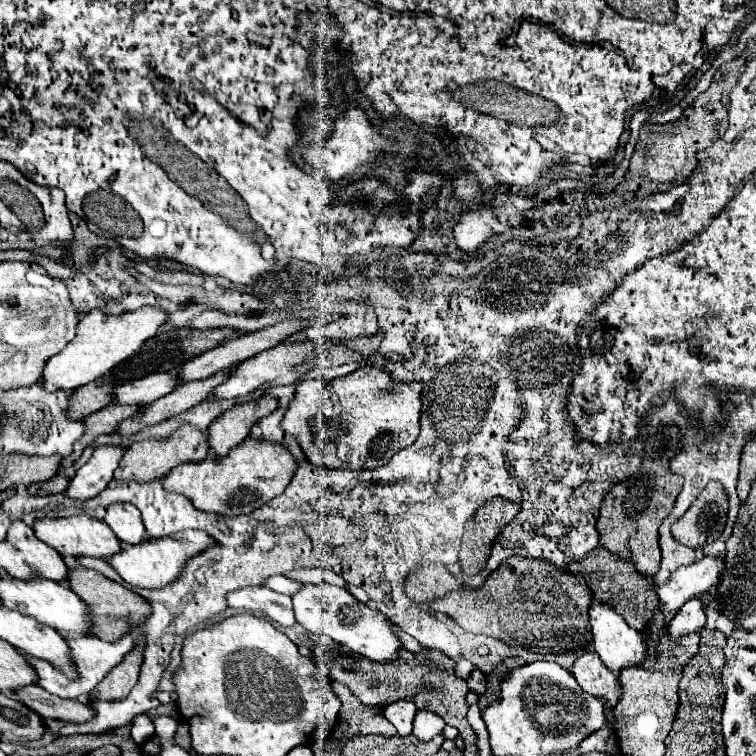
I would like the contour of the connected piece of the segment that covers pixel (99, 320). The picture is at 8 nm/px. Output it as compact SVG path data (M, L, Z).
M149 305L139 307L139 309L135 309L135 311L125 311L125 313L121 313L119 317L117 317L117 315L107 315L107 313L103 313L101 309L93 309L93 311L85 313L85 317L83 317L83 319L79 321L79 325L77 325L77 335L75 335L75 339L69 341L69 343L65 345L65 349L63 349L59 355L55 355L55 357L51 357L51 359L47 361L47 365L45 365L45 369L43 369L45 387L47 387L49 391L57 391L57 389L69 389L69 391L73 391L73 389L77 389L77 387L81 387L81 385L91 383L91 381L97 379L97 377L103 377L103 375L105 375L107 371L111 371L115 365L119 365L121 361L125 361L125 359L129 359L133 353L137 353L139 347L141 347L147 339L153 339L153 337L157 335L159 327L165 323L165 319L167 319L167 313L165 313L161 307L149 307Z

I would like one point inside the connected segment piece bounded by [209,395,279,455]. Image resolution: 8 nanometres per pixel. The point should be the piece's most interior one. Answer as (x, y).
(233, 426)

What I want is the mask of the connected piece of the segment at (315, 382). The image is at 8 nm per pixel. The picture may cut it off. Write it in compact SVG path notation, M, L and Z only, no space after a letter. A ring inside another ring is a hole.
M363 365L363 367L359 367L357 371L353 371L353 373L349 373L349 375L335 377L335 379L329 379L329 381L323 381L323 379L303 379L303 381L297 385L295 399L293 399L291 405L289 405L281 427L283 427L285 433L291 433L291 435L297 437L303 453L309 457L309 461L311 461L313 465L321 465L321 467L329 467L329 469L375 469L375 467L387 465L387 463L391 461L391 457L393 457L399 449L409 447L409 445L417 439L417 435L419 435L419 419L421 419L421 383L419 383L419 381L395 383L395 379L391 379L383 369L371 367L371 365Z

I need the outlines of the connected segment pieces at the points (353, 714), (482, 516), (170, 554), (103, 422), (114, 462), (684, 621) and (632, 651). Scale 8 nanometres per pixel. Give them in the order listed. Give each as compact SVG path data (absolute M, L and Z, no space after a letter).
M333 681L331 683L333 693L341 701L341 711L339 711L339 721L343 723L343 737L351 739L357 735L369 735L369 733L379 733L379 735L395 735L393 725L385 725L383 709L381 707L371 707L363 705L343 683Z
M495 497L483 503L471 521L465 525L465 535L459 551L459 563L463 575L477 575L485 569L491 553L491 543L497 539L501 529L513 521L521 505L505 497Z
M183 529L183 531L173 533L171 537L147 539L147 541L137 543L137 545L121 545L121 551L111 555L107 559L107 563L117 571L117 575L125 583L129 583L133 587L155 589L155 587L165 587L167 583L177 579L177 575L183 569L183 563L189 557L195 557L197 553L205 551L209 545L215 545L215 541L207 533L195 531L195 529Z
M107 405L107 407L103 407L101 411L91 413L91 415L85 419L85 425L87 425L85 435L75 443L73 455L65 457L63 463L61 463L61 467L63 467L63 469L65 469L65 467L71 467L73 461L79 459L81 451L83 451L87 445L91 445L97 435L113 433L113 431L117 429L117 425L119 425L123 419L129 419L137 409L139 409L139 405L133 405L133 407L131 407L131 405Z
M123 445L95 447L91 459L77 469L75 477L65 489L65 495L75 499L91 499L99 495L113 479L113 471L117 469L123 455L125 455Z
M695 597L687 601L675 615L675 619L669 623L669 633L673 639L679 639L683 635L689 635L691 631L699 631L705 625L705 601L701 597Z
M593 599L589 607L589 625L593 633L593 649L615 675L619 675L623 667L643 661L643 633L631 629L611 605Z

